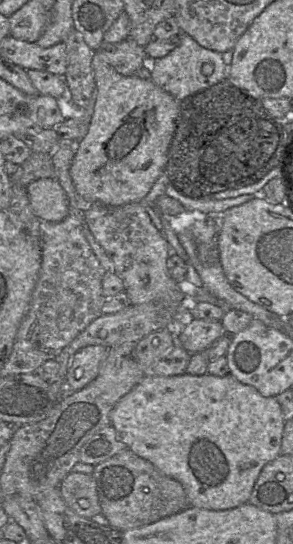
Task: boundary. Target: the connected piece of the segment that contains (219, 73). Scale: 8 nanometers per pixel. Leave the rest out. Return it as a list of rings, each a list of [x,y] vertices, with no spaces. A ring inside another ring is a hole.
[[[180,32],[180,44],[168,55],[151,60],[151,80],[160,88],[182,101],[188,96],[196,94],[209,88],[225,79],[228,79],[228,67],[222,58],[222,53],[207,49],[196,42],[190,35]],[[205,63],[212,63],[214,71],[211,75],[205,76],[202,73],[202,66]]]

